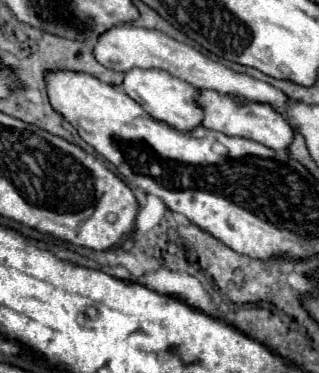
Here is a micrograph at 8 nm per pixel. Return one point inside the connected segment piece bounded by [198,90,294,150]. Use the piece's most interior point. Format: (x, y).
(259, 122)

